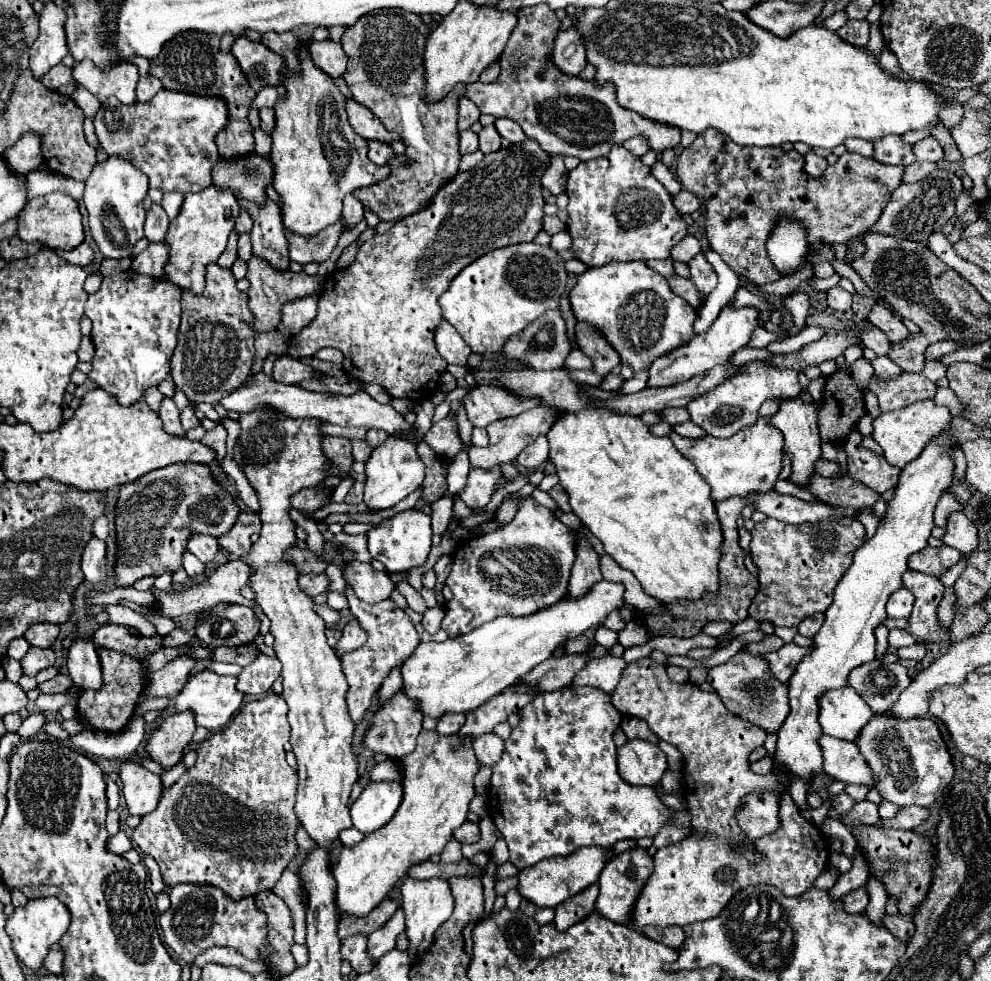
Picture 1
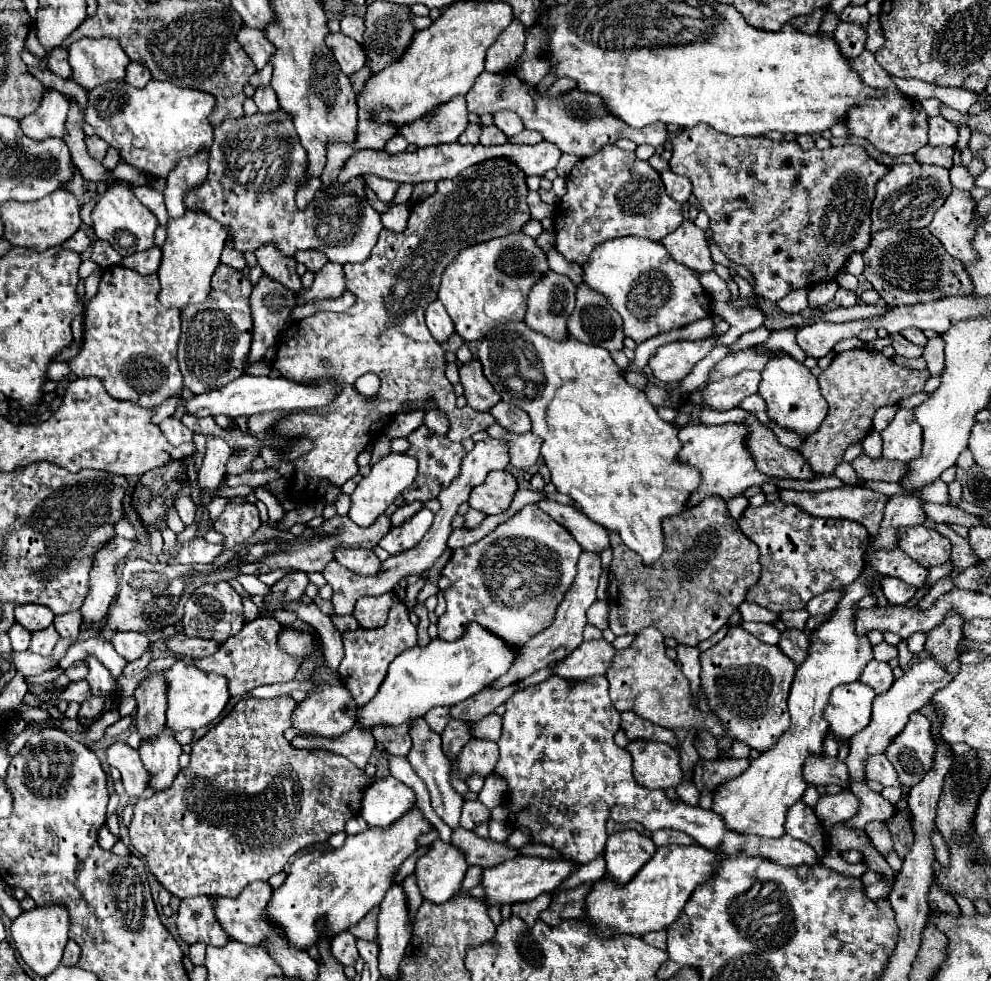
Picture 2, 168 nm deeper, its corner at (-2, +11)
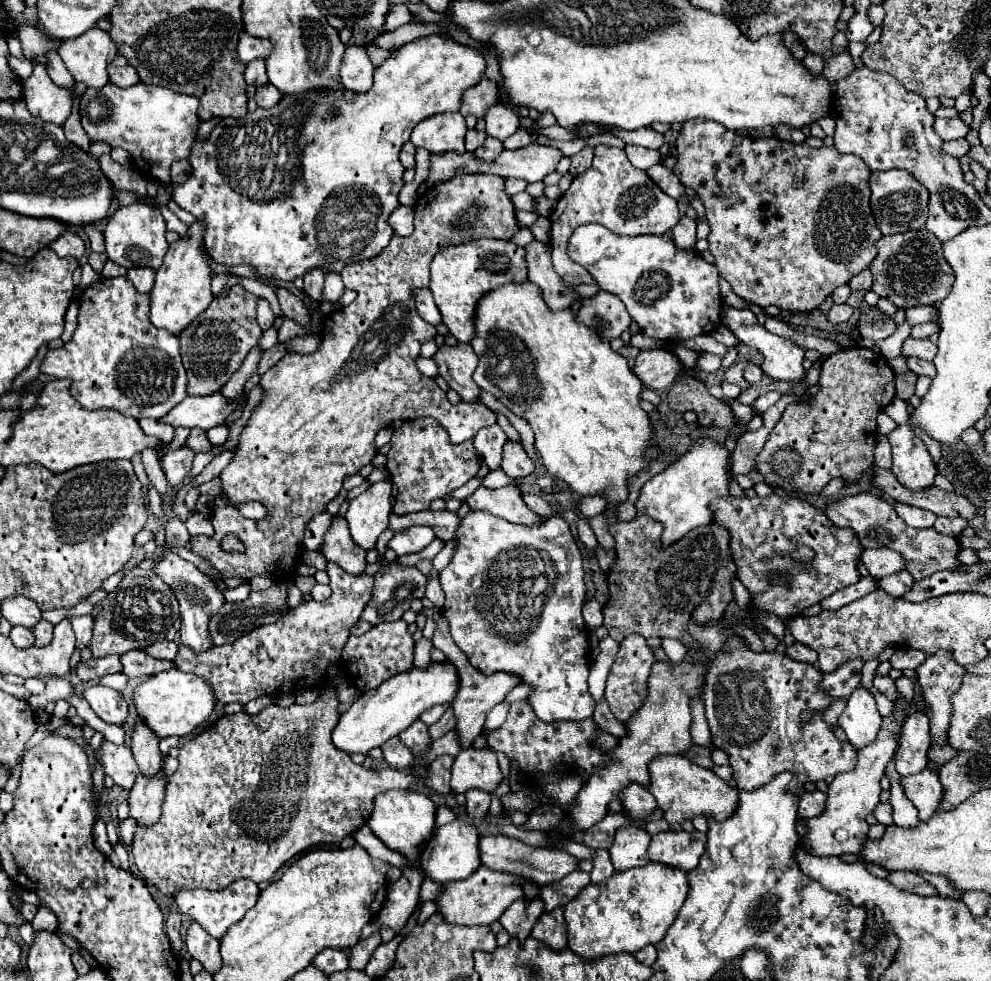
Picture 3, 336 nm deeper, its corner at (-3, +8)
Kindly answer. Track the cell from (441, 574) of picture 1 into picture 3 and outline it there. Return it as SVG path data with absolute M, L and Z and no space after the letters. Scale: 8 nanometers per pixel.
M434 614L434 620L438 624L436 628L436 634L432 638L432 644L436 648L440 648L454 664L456 664L456 670L460 672L460 692L456 694L456 702L452 702L452 710L454 710L454 718L456 718L456 732L460 734L460 748L470 748L472 742L476 740L476 736L480 734L482 726L484 726L484 720L486 720L486 714L504 700L504 696L520 684L520 680L516 680L514 676L508 676L504 672L498 672L498 674L492 674L492 676L484 676L480 672L476 672L476 668L472 668L468 664L468 660L464 658L464 652L460 652L460 648L456 648L452 636L448 634L448 622L442 614Z

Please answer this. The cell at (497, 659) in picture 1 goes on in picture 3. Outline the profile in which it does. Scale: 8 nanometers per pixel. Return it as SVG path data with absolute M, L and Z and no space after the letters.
M450 662L444 664L430 664L428 668L412 668L398 676L392 676L380 688L362 694L346 714L340 716L334 732L332 742L338 750L346 754L368 754L372 748L382 746L388 738L398 736L408 724L418 720L418 716L444 702L452 702L458 692L458 672Z

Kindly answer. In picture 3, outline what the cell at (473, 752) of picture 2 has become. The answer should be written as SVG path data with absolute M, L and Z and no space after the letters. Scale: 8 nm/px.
M468 748L462 750L452 764L452 792L466 792L468 788L478 788L494 792L502 782L502 770L498 758L490 748Z

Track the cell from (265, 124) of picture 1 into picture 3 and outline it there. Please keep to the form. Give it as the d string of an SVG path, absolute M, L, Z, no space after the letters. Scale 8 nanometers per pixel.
M264 84L264 86L256 88L256 96L254 98L256 98L256 104L260 108L272 108L272 106L276 106L280 102L282 94L280 94L280 90L276 86Z

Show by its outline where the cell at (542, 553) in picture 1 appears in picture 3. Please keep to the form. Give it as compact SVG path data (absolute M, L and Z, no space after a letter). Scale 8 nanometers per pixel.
M470 510L456 534L456 550L452 554L450 564L440 572L440 584L442 590L446 592L446 604L442 608L442 616L448 620L450 624L450 636L454 638L456 646L468 656L468 662L478 670L484 672L484 676L492 676L492 672L508 672L516 678L520 678L522 684L528 684L532 688L530 696L526 698L526 702L532 706L532 710L536 712L536 716L544 722L558 722L558 720L586 720L592 716L594 712L594 698L588 692L588 652L590 652L590 644L588 644L588 632L586 632L586 624L582 618L582 606L586 602L586 586L584 586L584 568L582 568L582 554L580 548L568 528L568 524L560 518L560 516L552 516L548 520L544 520L540 526L520 526L520 524L512 524L508 520L496 518L492 514L486 512L474 512Z

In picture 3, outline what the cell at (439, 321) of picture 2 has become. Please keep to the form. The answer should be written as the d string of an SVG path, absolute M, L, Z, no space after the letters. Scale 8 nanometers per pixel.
M416 288L416 290L412 290L414 292L414 300L416 300L416 310L420 312L420 316L426 320L426 322L430 322L430 324L438 324L438 322L442 322L440 320L440 312L438 312L438 308L436 308L436 304L434 304L434 298L432 298L432 292L428 290L428 288Z

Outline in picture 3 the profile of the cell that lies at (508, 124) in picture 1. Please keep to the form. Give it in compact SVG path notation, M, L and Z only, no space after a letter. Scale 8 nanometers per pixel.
M494 104L492 108L488 108L488 112L484 114L484 122L486 122L486 134L498 140L506 140L520 128L518 116L502 104Z

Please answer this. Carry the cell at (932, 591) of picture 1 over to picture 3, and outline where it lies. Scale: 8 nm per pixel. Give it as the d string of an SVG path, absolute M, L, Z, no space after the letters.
M888 548L864 550L862 552L862 562L874 578L884 578L884 576L900 572L904 568L904 558L898 552L888 550Z

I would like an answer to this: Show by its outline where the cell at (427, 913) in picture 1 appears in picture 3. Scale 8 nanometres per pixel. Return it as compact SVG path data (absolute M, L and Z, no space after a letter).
M454 820L450 824L438 826L434 836L426 842L426 848L422 854L422 868L426 876L440 884L468 878L472 872L476 872L480 864L482 862L480 862L480 848L478 848L478 832L476 832L476 826L466 820Z

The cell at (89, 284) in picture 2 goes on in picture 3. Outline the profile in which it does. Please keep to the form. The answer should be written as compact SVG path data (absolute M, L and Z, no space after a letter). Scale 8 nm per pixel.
M82 264L82 282L80 282L80 288L88 288L98 278L100 278L100 274L96 274L90 264Z

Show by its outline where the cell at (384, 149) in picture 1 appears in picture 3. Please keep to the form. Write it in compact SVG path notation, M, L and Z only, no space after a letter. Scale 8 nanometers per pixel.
M406 142L402 152L400 152L400 160L404 164L404 168L414 168L414 152L416 152L416 146L412 142Z

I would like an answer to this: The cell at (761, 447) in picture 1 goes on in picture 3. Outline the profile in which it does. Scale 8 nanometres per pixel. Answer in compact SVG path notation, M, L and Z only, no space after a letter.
M700 438L688 454L684 454L678 462L670 464L664 472L656 474L642 486L640 498L636 500L636 510L664 526L662 532L664 548L684 538L690 530L712 522L712 512L708 510L708 502L722 494L728 494L726 466L728 466L728 450L710 438Z

